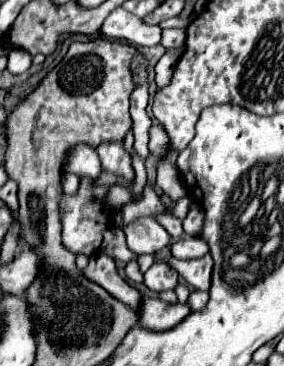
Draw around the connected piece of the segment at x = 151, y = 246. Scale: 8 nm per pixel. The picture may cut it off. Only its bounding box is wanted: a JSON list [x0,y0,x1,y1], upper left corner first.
[125,216,171,254]

